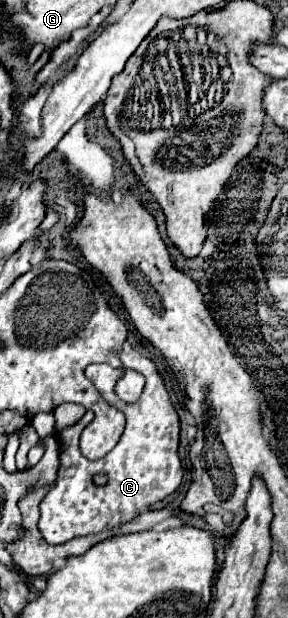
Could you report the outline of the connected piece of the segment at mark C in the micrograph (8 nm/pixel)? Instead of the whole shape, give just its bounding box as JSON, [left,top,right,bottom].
[40,348,182,544]

